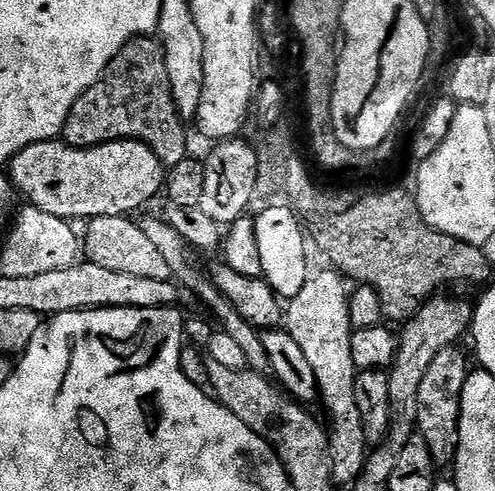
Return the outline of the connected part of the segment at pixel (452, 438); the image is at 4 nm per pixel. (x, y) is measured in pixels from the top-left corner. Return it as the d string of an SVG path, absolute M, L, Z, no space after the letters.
M460 346L444 348L442 354L430 362L430 370L422 378L422 386L418 390L418 418L416 432L426 438L426 446L430 446L430 454L434 454L437 466L455 465L458 454L458 426L460 425L460 407L462 406L462 390L466 386L466 378L470 371L470 356Z

